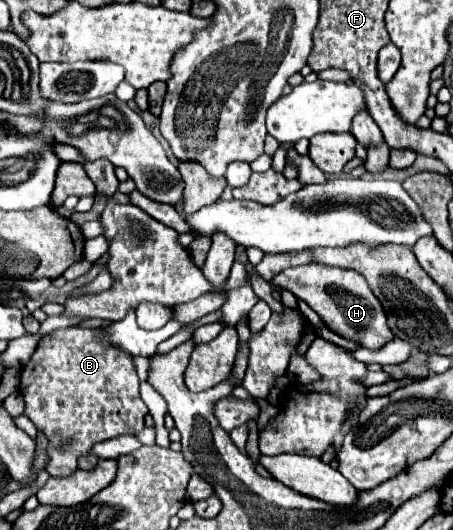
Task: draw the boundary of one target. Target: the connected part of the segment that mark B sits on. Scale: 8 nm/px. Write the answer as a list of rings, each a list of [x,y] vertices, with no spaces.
[[[80,327],[56,329],[50,337],[44,337],[38,343],[36,353],[30,357],[30,363],[20,373],[20,393],[26,401],[24,415],[30,417],[30,421],[50,439],[50,463],[46,465],[46,469],[52,477],[62,477],[74,471],[76,459],[90,453],[94,443],[140,431],[144,427],[144,415],[148,413],[148,407],[140,397],[140,379],[130,353],[100,343],[94,337],[92,329]]]

